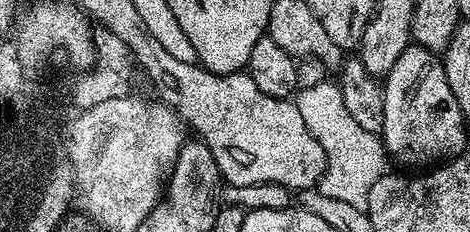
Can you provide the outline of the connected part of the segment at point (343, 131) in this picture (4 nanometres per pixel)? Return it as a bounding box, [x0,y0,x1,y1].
[294,81,388,211]

